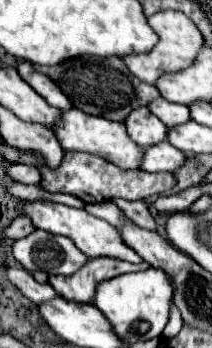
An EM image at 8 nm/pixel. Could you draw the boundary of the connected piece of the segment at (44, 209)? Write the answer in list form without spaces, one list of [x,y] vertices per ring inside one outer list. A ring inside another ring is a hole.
[[[34,200],[34,202],[22,202],[20,214],[28,216],[36,228],[42,228],[42,230],[52,232],[52,234],[68,236],[78,246],[78,250],[82,250],[88,258],[114,256],[114,258],[134,262],[134,264],[142,262],[142,258],[138,254],[134,254],[132,248],[126,248],[126,244],[122,244],[118,240],[118,230],[112,224],[88,214],[84,208],[72,208],[72,206],[54,204],[54,202],[48,202],[48,200]]]

